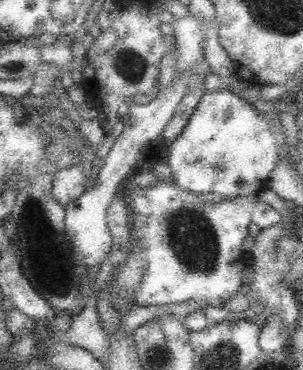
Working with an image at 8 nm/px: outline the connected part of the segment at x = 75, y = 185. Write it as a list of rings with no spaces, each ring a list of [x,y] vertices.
[[[75,160],[70,167],[61,168],[52,177],[51,193],[61,204],[65,205],[85,192],[85,179],[87,176],[83,170],[82,163]]]

